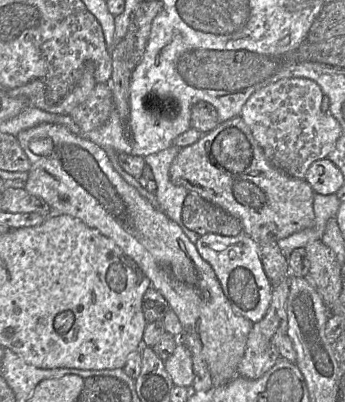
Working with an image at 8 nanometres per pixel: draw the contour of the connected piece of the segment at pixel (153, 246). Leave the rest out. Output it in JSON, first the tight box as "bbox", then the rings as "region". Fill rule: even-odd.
{"bbox":[16,124,253,386],"region":[[[40,124],[21,131],[16,138],[31,164],[25,190],[46,202],[54,214],[78,218],[88,227],[112,239],[138,264],[150,279],[151,286],[165,297],[170,309],[178,316],[182,324],[179,342],[183,343],[191,354],[201,355],[206,361],[213,386],[226,385],[239,376],[237,369],[244,356],[253,323],[233,311],[213,268],[201,257],[195,243],[190,241],[180,226],[160,209],[154,208],[137,189],[121,177],[103,148],[73,134],[66,127]]]}

